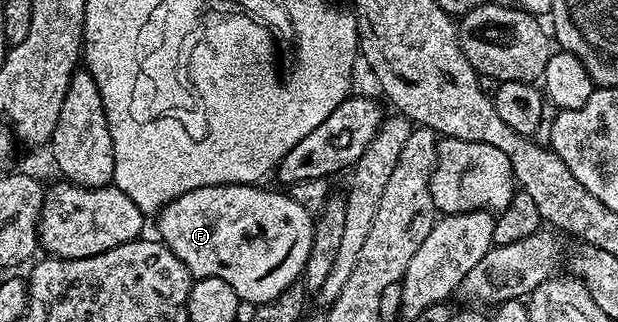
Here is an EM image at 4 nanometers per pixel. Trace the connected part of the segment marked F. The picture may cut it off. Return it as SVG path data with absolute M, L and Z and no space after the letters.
M228 184L205 186L184 192L169 202L156 215L157 237L182 261L184 268L195 278L228 280L236 288L243 303L265 304L271 302L284 288L295 285L302 277L314 235L314 218L289 193L277 194L274 190L261 190L258 184Z

